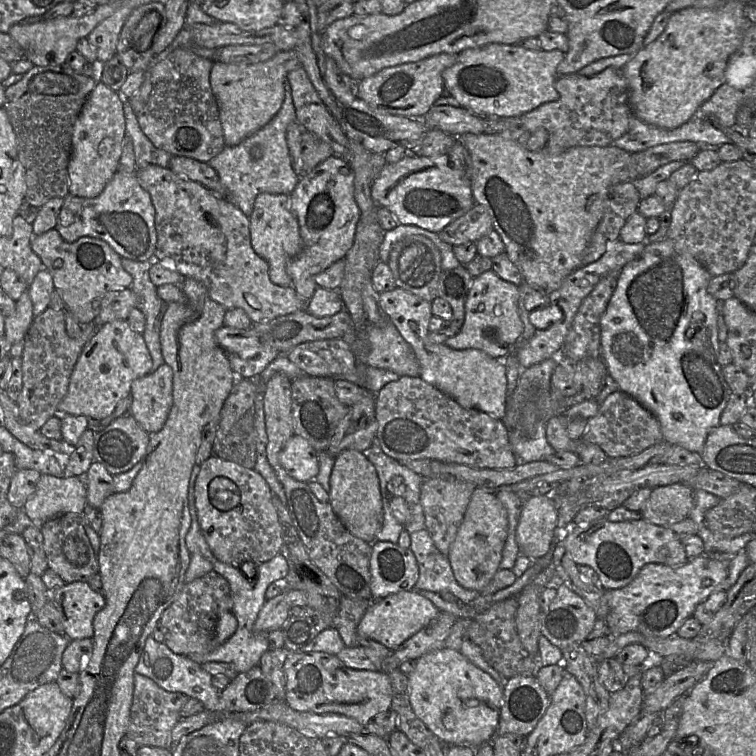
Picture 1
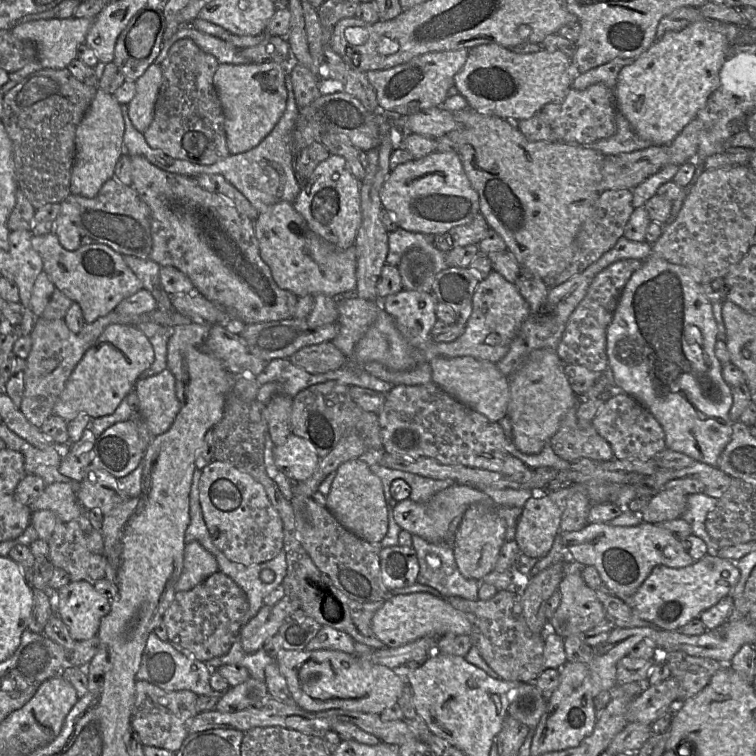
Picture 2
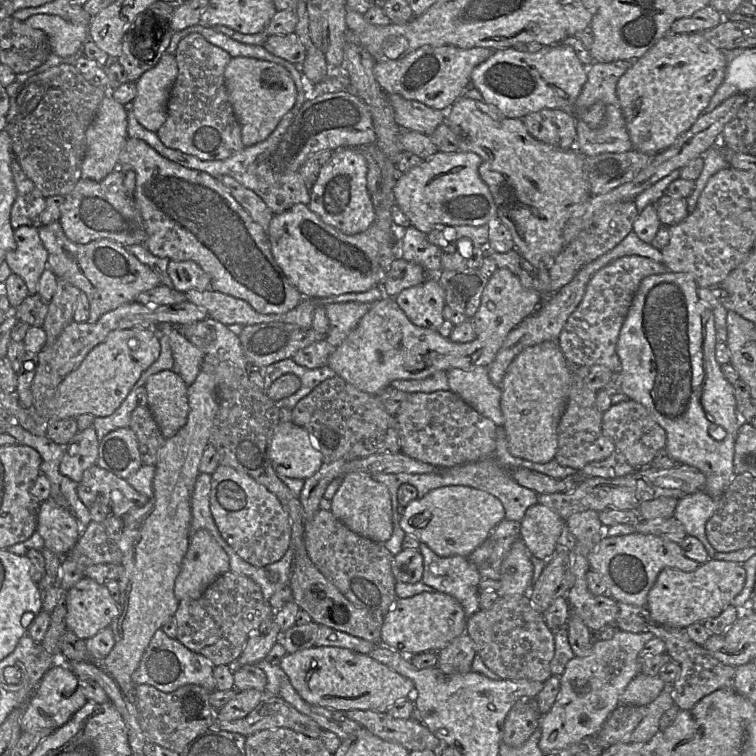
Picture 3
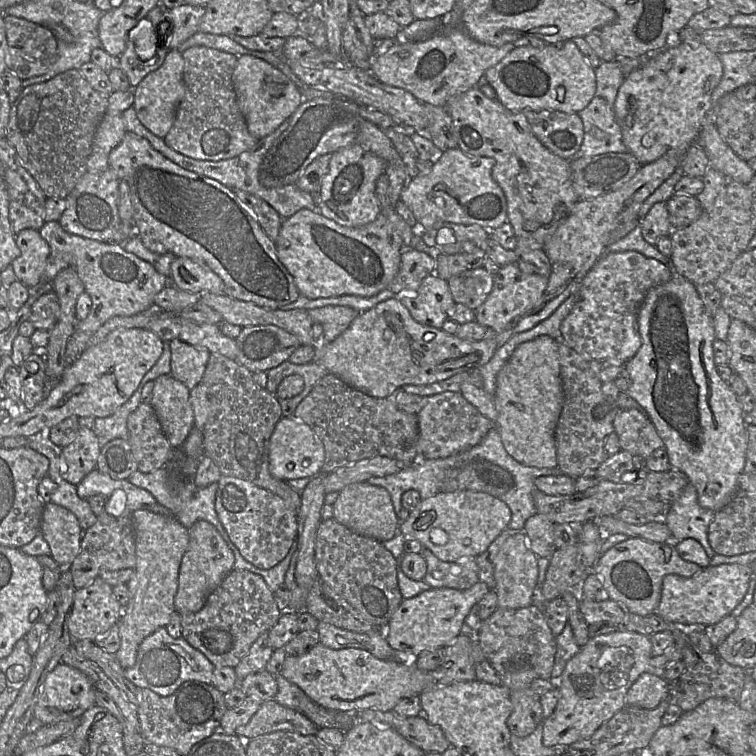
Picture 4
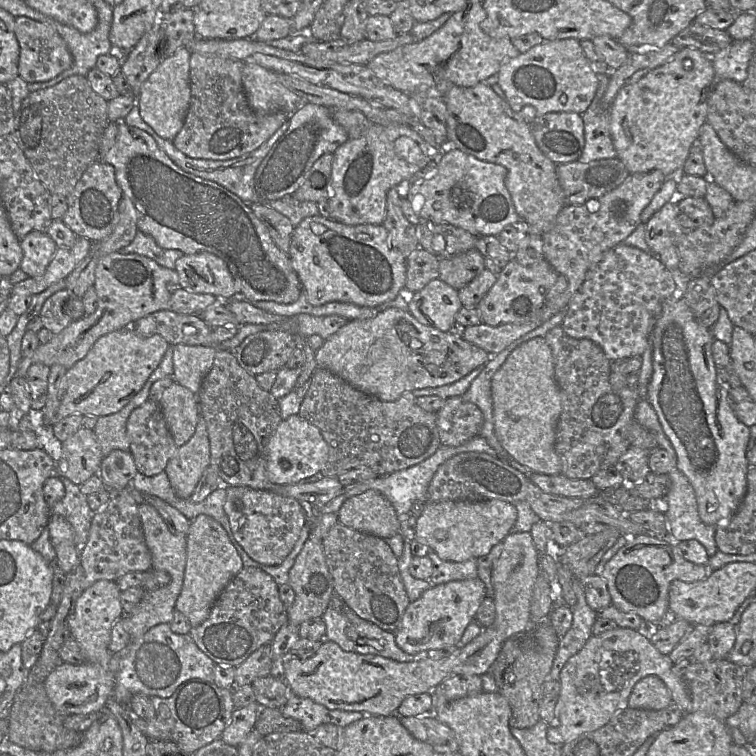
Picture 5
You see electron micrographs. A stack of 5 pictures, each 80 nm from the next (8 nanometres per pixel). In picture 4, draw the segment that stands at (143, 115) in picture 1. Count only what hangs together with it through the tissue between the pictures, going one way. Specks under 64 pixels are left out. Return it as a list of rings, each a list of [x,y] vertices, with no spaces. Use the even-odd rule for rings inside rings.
[[[204,46],[189,47],[182,56],[185,95],[178,105],[171,129],[163,138],[164,142],[182,155],[204,161],[232,159],[253,148],[258,140],[248,131],[232,83],[238,57]]]

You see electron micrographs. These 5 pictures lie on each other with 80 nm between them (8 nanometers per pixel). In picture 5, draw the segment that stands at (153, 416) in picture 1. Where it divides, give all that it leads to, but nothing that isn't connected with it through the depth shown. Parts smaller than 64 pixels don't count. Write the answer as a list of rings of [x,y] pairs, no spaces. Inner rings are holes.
[[[174,382],[163,391],[158,404],[176,446],[188,442],[195,433],[199,420],[196,394]]]

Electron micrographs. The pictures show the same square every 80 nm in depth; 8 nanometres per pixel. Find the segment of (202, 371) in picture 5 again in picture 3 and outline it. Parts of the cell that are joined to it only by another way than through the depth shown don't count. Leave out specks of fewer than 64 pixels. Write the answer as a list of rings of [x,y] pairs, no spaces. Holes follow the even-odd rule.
[[[163,325],[162,333],[166,333],[174,359],[173,370],[189,386],[194,383],[204,362],[205,355],[181,335],[173,325]]]

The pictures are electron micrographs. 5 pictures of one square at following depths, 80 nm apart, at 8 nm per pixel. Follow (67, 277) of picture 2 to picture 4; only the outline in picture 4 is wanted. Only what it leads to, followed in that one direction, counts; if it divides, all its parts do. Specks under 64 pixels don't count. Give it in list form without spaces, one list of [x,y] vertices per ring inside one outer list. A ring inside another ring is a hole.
[[[58,221],[45,222],[38,230],[50,247],[50,257],[63,260],[73,268],[91,298],[91,309],[84,320],[75,323],[75,331],[96,332],[114,316],[131,316],[154,306],[154,297],[170,285],[170,278],[158,273],[148,262],[126,252],[122,244],[90,240],[66,232]]]

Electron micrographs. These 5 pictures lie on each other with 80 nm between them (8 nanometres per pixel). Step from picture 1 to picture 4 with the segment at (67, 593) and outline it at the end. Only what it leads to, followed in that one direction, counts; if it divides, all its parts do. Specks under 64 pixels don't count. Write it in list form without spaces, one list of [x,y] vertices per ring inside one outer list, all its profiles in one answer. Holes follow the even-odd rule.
[[[97,577],[74,592],[69,633],[73,640],[95,641],[119,622],[122,613],[113,586]]]

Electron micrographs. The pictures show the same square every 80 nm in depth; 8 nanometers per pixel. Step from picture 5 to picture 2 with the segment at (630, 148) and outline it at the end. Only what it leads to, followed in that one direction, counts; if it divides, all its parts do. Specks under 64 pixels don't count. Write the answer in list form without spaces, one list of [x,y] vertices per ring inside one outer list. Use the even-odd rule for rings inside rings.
[[[704,18],[680,31],[668,31],[631,64],[623,67],[615,86],[617,111],[629,121],[636,134],[653,143],[652,146],[669,145],[684,127],[703,108],[709,96],[721,86],[720,71],[740,26],[715,19]]]

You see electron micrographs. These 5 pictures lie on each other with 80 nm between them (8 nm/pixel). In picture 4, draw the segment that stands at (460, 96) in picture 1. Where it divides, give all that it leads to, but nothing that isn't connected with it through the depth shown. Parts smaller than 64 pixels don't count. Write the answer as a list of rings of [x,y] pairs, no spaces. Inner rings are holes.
[[[569,40],[542,48],[513,49],[485,72],[484,80],[495,90],[497,100],[511,112],[546,110],[574,114],[585,109],[595,95],[594,70],[576,44]]]

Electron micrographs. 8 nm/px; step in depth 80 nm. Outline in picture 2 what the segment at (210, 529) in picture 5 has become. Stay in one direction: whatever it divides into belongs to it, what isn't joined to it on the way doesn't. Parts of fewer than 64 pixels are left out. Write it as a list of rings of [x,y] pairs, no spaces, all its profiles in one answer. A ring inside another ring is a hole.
[[[198,541],[185,545],[183,570],[175,585],[176,592],[188,591],[219,571],[215,556]]]

